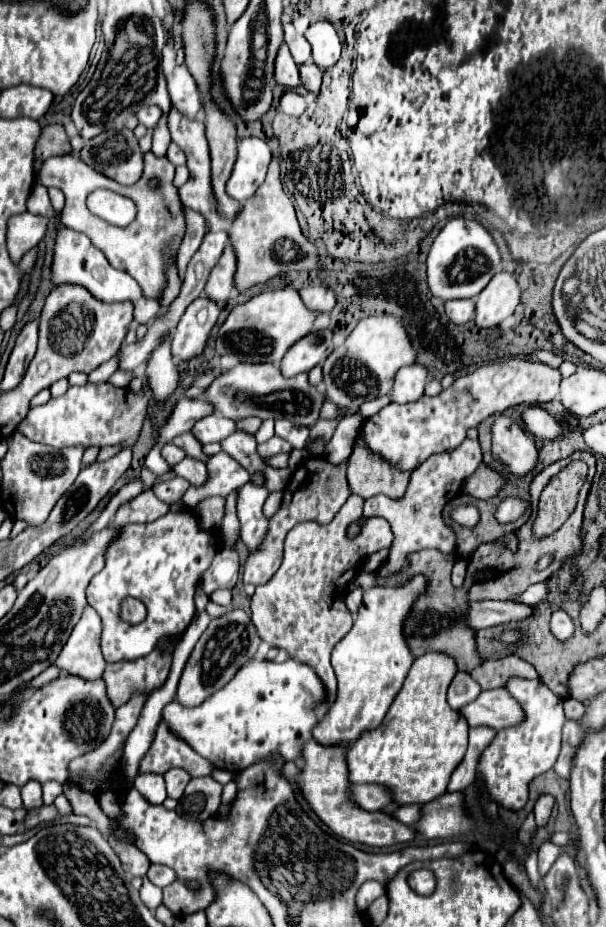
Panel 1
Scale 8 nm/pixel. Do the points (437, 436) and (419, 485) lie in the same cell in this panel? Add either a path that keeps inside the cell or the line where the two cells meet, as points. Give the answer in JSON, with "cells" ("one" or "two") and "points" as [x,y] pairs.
{"cells":"two","points":[[411,472],[414,469],[419,469],[420,465],[423,465],[431,456],[457,449],[467,438]]}

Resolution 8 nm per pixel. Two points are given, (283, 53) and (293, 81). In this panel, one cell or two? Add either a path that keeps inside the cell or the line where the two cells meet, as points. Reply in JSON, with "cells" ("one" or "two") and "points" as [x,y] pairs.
{"cells":"one","points":[[294,79]]}

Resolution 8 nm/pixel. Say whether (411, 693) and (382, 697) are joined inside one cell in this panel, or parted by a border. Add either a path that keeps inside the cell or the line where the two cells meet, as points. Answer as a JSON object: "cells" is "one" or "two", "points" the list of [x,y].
{"cells":"two","points":[[350,745],[354,744],[363,732],[375,729],[383,724],[385,714],[388,713],[397,694],[402,690],[404,681],[414,664],[415,658]]}

